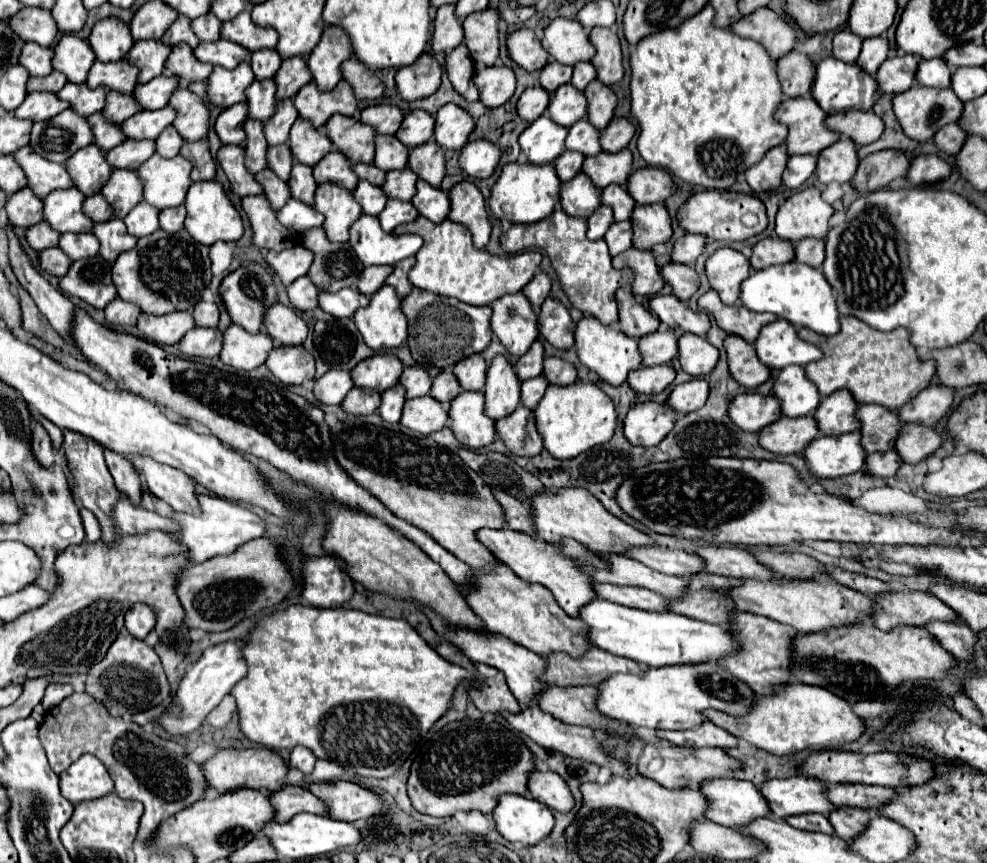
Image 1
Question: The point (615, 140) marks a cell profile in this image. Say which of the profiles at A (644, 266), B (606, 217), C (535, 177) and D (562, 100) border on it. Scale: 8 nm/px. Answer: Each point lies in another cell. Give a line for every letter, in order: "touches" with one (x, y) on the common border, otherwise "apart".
A: apart
B: apart
C: apart
D: apart

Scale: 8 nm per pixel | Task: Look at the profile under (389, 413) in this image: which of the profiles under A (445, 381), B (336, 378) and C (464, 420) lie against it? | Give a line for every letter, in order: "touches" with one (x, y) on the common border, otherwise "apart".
A: apart
B: apart
C: apart

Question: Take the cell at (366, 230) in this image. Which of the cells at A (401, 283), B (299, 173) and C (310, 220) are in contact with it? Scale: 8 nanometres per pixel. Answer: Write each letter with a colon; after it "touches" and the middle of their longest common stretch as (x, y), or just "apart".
A: touches (404, 258)
B: apart
C: apart

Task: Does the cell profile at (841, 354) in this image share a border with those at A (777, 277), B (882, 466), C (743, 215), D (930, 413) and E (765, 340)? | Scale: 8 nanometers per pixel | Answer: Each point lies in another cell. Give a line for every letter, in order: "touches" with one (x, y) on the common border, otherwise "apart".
A: touches (823, 334)
B: apart
C: apart
D: touches (915, 395)
E: touches (811, 344)

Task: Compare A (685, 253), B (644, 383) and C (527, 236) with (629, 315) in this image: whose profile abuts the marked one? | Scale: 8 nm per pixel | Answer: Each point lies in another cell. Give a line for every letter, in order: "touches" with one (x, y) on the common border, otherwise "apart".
A: apart
B: apart
C: touches (616, 302)

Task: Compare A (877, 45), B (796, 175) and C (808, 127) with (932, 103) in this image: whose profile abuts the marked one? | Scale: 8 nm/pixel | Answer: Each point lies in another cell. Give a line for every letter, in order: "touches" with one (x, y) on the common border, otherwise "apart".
A: apart
B: apart
C: apart

